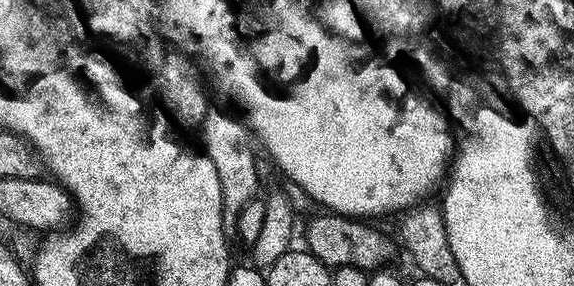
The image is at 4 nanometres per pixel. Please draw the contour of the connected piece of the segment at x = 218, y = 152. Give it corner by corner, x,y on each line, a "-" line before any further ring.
215,110
208,111
201,127
203,150
213,160
222,192
222,230
228,238
238,233
240,212
258,197
259,166
257,164
257,139
250,125

